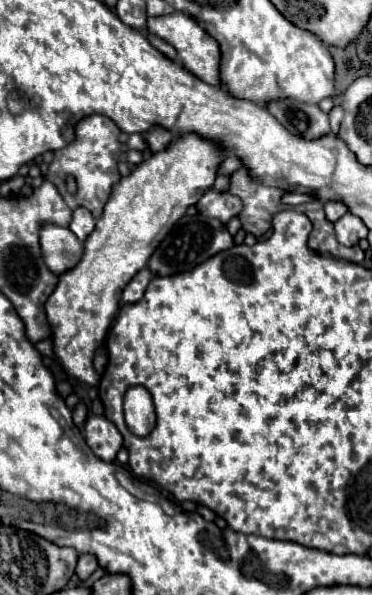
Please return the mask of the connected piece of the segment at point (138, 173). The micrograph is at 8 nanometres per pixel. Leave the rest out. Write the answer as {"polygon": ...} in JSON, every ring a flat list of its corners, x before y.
{"polygon":[[183,133,177,139,173,139,163,151,151,153,127,177,121,177,121,181,113,185,103,215,99,217,93,233,85,239,85,253,81,261,59,277,57,289,49,295,49,301,45,303,45,315,49,321,49,329,53,333,53,351,69,377,75,377,89,385,97,385,99,375,93,369,93,357,97,347,103,345,111,321,119,309,119,297,123,293,123,287,147,265,153,251,173,229,173,225,185,215,185,211,191,205,195,205,207,189,213,187,219,165,223,163,225,157,227,153,221,145,203,139,197,133]]}

